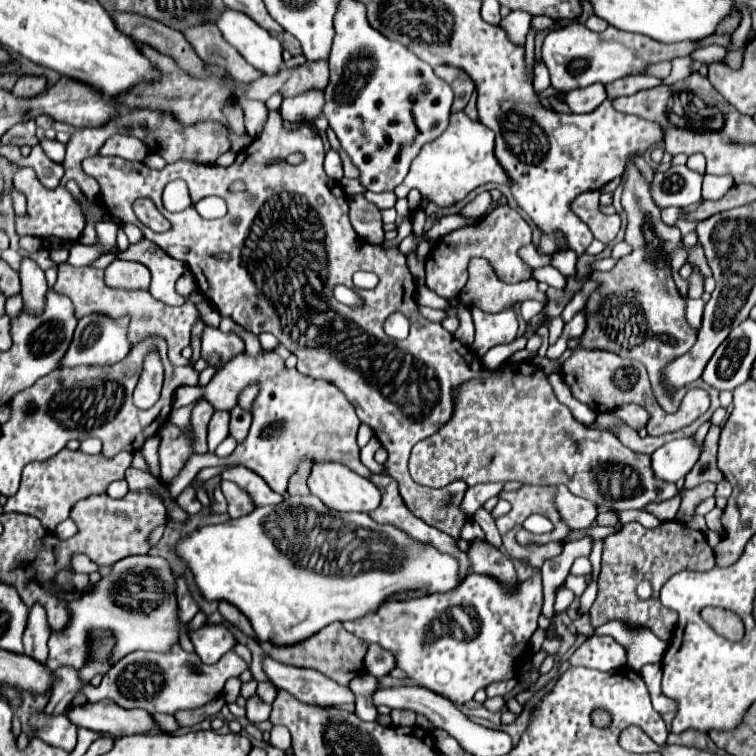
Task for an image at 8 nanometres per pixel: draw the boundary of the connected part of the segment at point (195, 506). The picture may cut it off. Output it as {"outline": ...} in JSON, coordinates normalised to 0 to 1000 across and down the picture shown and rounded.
{"outline":[[[247,644],[247,647],[234,657],[234,665],[237,665],[237,671],[239,671],[247,681],[258,681],[258,679],[266,676],[266,665],[263,665],[255,644]]]}

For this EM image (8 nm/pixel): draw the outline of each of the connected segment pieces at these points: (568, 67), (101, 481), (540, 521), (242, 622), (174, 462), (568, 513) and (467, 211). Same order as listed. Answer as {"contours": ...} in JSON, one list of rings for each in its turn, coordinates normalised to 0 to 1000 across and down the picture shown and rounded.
{"contours":[[[[753,30],[747,36],[726,41],[726,46],[718,54],[718,73],[726,99],[729,99],[729,115],[737,120],[755,120],[755,118],[771,118],[784,110],[808,110],[813,104],[829,102],[829,99],[851,99],[853,91],[864,83],[888,81],[893,75],[906,75],[922,67],[922,54],[903,54],[903,57],[872,57],[853,46],[843,44],[827,44],[816,41],[813,36],[803,36],[798,44],[779,41],[771,30]]],[[[83,594],[70,607],[62,607],[57,612],[38,612],[30,620],[25,649],[9,660],[9,668],[4,673],[44,681],[62,702],[73,702],[73,697],[91,684],[102,663],[120,655],[139,655],[144,639],[163,634],[165,620],[173,615],[173,607],[176,599],[168,597],[160,597],[152,604],[139,604],[134,599],[115,602],[110,597]]],[[[702,681],[700,687],[694,687],[692,700],[702,702],[708,708],[718,708],[718,705],[729,705],[731,702],[731,692],[721,681]]],[[[290,798],[290,811],[298,816],[298,821],[303,821],[306,827],[311,827],[316,835],[321,835],[324,840],[340,845],[335,829],[332,829],[332,824],[329,824],[329,819],[324,819],[308,800],[303,800],[303,798]]],[[[266,528],[261,530],[253,562],[255,570],[245,573],[234,567],[229,560],[218,557],[210,575],[213,575],[213,591],[210,591],[210,607],[213,607],[213,636],[221,642],[245,615],[247,604],[255,599],[274,599],[274,560],[282,549],[282,538],[276,530]]],[[[747,642],[734,644],[734,668],[742,687],[750,689],[755,700],[774,700],[787,689],[787,668],[761,657]]],[[[636,255],[636,258],[631,258],[620,271],[615,271],[612,284],[620,284],[620,287],[636,287],[636,284],[644,279],[647,271],[649,271],[649,258],[647,258],[647,255]]]]}

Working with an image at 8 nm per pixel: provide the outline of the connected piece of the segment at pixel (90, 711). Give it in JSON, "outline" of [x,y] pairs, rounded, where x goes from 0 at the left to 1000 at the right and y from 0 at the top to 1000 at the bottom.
{"outline":[[[136,925],[128,930],[115,927],[110,933],[91,935],[86,946],[102,962],[112,962],[128,970],[142,970],[147,975],[210,967],[197,943],[187,938],[163,938],[147,925]]]}

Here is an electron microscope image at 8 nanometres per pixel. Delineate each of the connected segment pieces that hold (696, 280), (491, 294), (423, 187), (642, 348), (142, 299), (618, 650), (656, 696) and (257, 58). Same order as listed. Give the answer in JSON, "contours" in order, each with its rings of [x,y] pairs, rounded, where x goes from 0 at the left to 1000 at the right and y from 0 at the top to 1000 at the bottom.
{"contours":[[[[913,349],[917,354],[915,364],[910,369],[911,372],[911,393],[927,393],[930,388],[930,370],[931,366],[927,364],[926,357],[918,349]]],[[[623,343],[619,349],[619,370],[607,390],[610,401],[618,406],[634,406],[644,414],[657,414],[668,406],[684,403],[697,396],[710,396],[721,401],[721,388],[710,382],[710,372],[697,369],[681,377],[671,377],[657,364],[642,343]]],[[[615,147],[599,149],[589,176],[578,187],[565,189],[554,200],[554,205],[546,210],[536,239],[522,250],[525,263],[533,263],[541,258],[544,250],[552,250],[562,266],[570,266],[578,274],[597,274],[612,266],[626,250],[642,242],[676,247],[679,242],[673,231],[660,218],[652,202],[652,194],[655,194],[652,184],[655,184],[652,173],[647,173],[636,160],[623,160]]],[[[840,202],[832,205],[829,218],[827,218],[829,231],[827,231],[824,258],[821,258],[821,271],[829,279],[829,292],[832,292],[829,306],[827,306],[827,319],[837,327],[837,335],[824,340],[808,358],[784,361],[784,369],[792,369],[798,377],[782,390],[782,396],[774,403],[776,435],[774,435],[774,443],[769,446],[769,456],[803,462],[821,472],[848,478],[858,491],[864,520],[866,520],[872,536],[882,546],[893,546],[907,520],[917,513],[934,515],[940,528],[940,538],[922,557],[917,557],[914,562],[909,562],[898,570],[880,573],[874,578],[845,578],[843,571],[829,562],[808,567],[808,573],[832,594],[837,594],[843,599],[861,602],[864,597],[869,597],[869,591],[880,589],[882,583],[917,575],[922,570],[922,565],[938,556],[948,538],[952,538],[952,529],[951,517],[937,511],[927,501],[890,520],[880,517],[880,512],[876,509],[880,483],[888,480],[890,475],[896,475],[898,470],[909,467],[917,459],[922,440],[911,433],[911,427],[906,422],[906,396],[898,390],[890,364],[888,364],[888,353],[885,353],[885,335],[893,329],[893,324],[896,327],[901,324],[901,308],[896,300],[880,298],[874,292],[872,274],[864,269],[861,255],[858,255],[858,242],[840,221],[837,208],[840,208]]],[[[89,348],[78,351],[78,366],[75,366],[75,374],[73,374],[70,382],[81,390],[89,390],[97,398],[102,419],[115,417],[115,414],[126,414],[126,411],[149,417],[152,422],[160,419],[160,417],[173,417],[173,427],[171,427],[171,451],[173,451],[173,456],[184,454],[187,448],[192,448],[200,440],[208,440],[208,443],[221,448],[224,476],[229,483],[251,481],[251,476],[239,472],[239,462],[250,456],[253,433],[263,422],[258,403],[245,401],[242,406],[221,406],[213,398],[202,396],[202,390],[197,390],[197,385],[184,385],[184,382],[171,385],[171,382],[142,380],[139,372],[136,372],[136,358],[131,358],[131,356],[94,353]]],[[[782,840],[755,866],[755,880],[769,880],[792,888],[811,888],[824,881],[827,857],[806,840]]],[[[858,906],[858,917],[861,917],[861,927],[864,927],[866,940],[872,940],[872,943],[896,940],[896,930],[880,925],[880,919],[874,917],[874,906]]],[[[300,9],[284,25],[284,33],[290,36],[295,52],[306,57],[337,91],[351,99],[361,99],[372,91],[372,57],[353,38],[329,25],[329,20]]]]}

